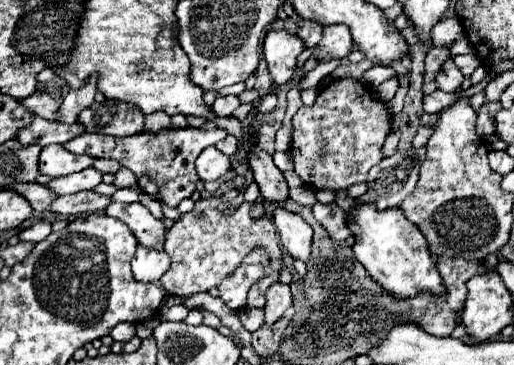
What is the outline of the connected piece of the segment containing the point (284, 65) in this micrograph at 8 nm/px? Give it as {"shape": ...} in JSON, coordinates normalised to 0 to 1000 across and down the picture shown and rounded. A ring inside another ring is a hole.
{"shape":[[[523,82],[516,99],[516,164],[539,236],[554,230],[574,203],[578,153],[589,142],[582,99],[551,82]]]}

